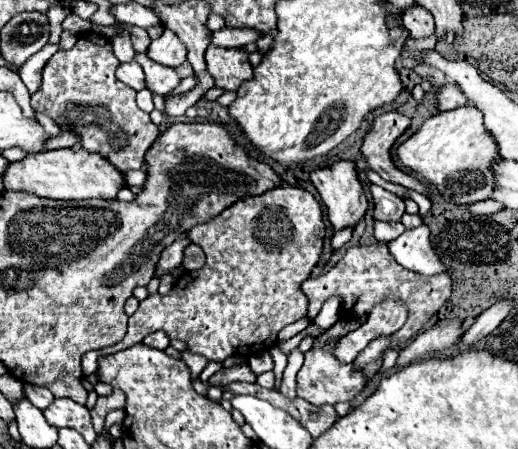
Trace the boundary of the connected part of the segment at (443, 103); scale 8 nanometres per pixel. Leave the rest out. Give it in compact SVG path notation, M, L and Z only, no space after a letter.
M456 84L442 86L438 90L436 98L438 98L440 110L454 110L454 108L460 108L460 106L466 106L468 104L468 98L460 92L460 88L456 88Z

